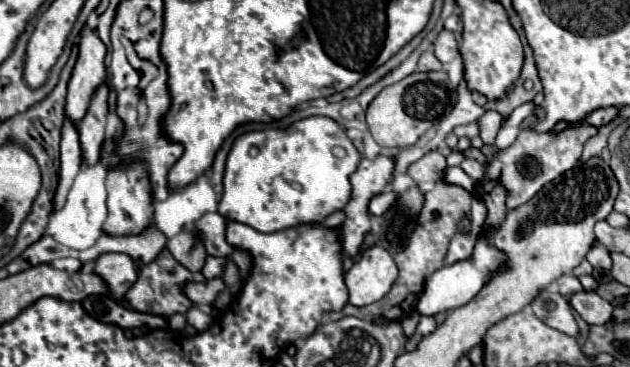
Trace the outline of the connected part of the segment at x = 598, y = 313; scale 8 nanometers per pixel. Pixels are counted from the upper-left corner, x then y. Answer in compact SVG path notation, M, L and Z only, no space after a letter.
M582 291L572 295L572 307L588 325L604 325L612 319L614 307L594 291Z

